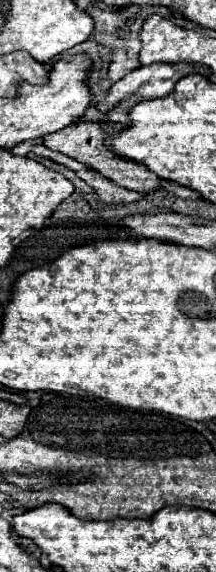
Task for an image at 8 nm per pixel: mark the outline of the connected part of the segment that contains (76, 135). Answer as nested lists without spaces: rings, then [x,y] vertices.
[[[77,120],[73,124],[69,124],[67,128],[59,130],[59,132],[53,132],[49,136],[43,138],[43,144],[49,146],[51,150],[57,150],[57,152],[63,152],[67,156],[71,156],[73,160],[81,162],[81,164],[87,164],[87,166],[93,166],[93,170],[97,170],[99,174],[103,174],[105,178],[113,180],[115,184],[127,188],[127,190],[137,190],[141,194],[151,194],[155,190],[161,190],[163,186],[163,180],[157,178],[155,174],[151,174],[145,166],[141,166],[139,162],[133,162],[133,160],[127,160],[127,158],[119,158],[117,154],[113,154],[107,146],[105,146],[105,140],[117,132],[121,132],[125,126],[123,124],[113,124],[113,122],[105,122],[105,126],[101,122],[85,122],[85,120]]]

